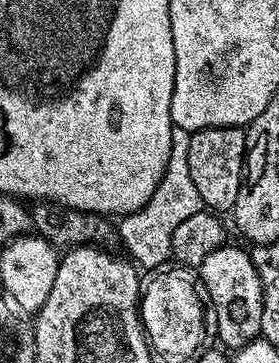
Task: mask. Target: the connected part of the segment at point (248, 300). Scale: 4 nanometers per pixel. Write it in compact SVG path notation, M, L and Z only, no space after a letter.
M233 244L216 248L216 252L211 252L200 267L200 281L210 298L210 305L214 307L216 338L223 342L223 347L246 346L261 335L263 286L251 255L246 250L244 252Z

